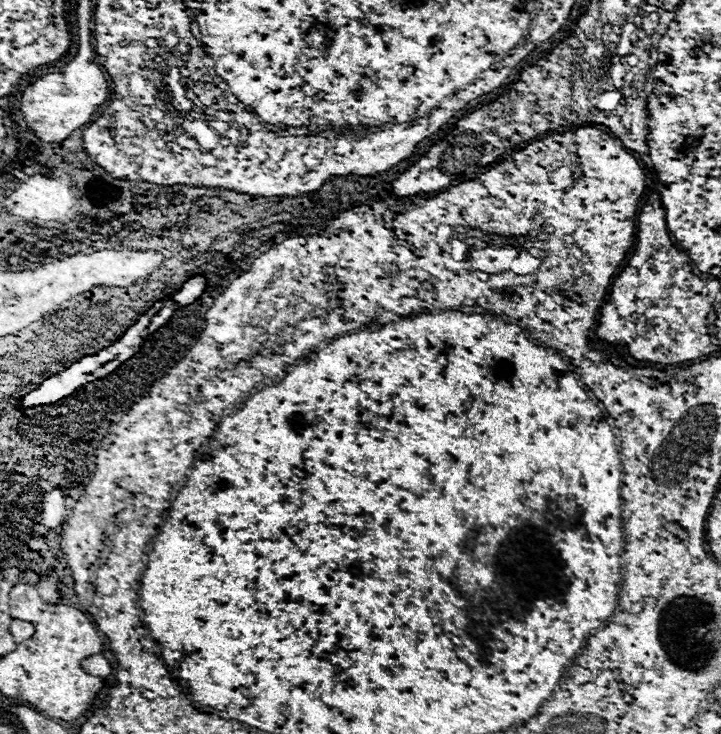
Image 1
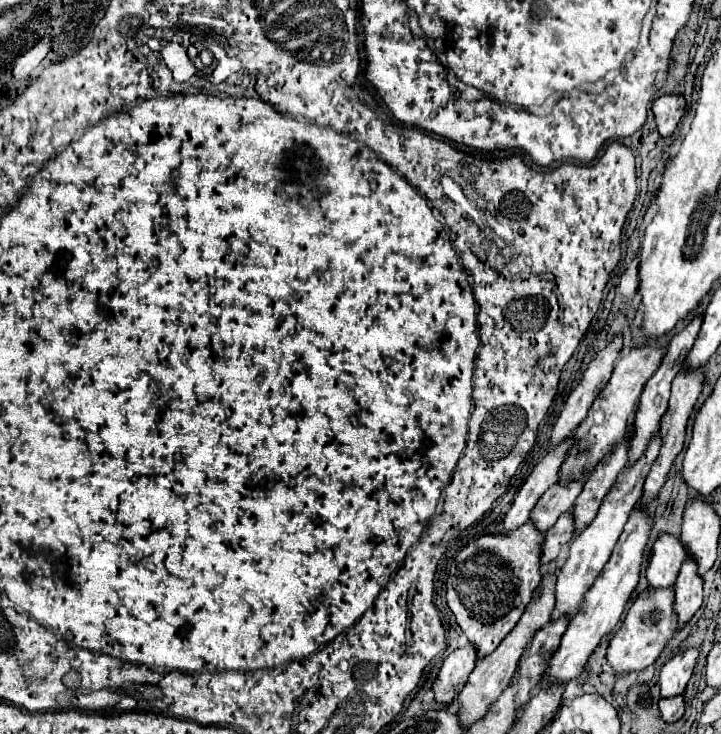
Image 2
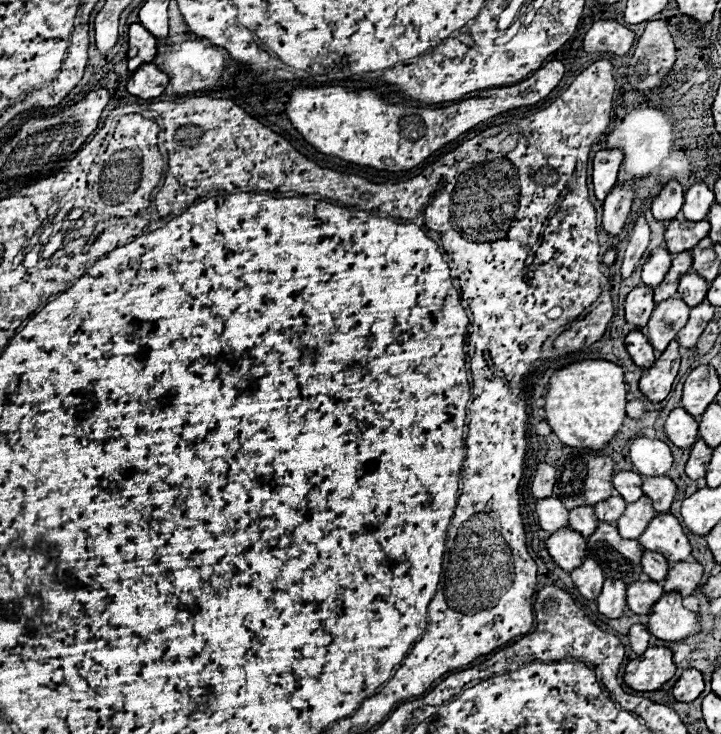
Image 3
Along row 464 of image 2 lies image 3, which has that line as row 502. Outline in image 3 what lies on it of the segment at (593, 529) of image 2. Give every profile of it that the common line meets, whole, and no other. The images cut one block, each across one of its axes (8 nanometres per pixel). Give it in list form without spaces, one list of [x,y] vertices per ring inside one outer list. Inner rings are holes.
[[[640,498],[638,502],[626,504],[624,514],[614,522],[614,526],[618,528],[622,538],[638,540],[654,514],[656,512],[652,510],[652,504],[648,502],[648,498]]]

